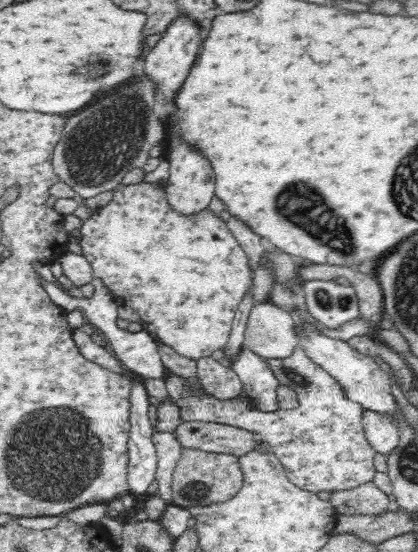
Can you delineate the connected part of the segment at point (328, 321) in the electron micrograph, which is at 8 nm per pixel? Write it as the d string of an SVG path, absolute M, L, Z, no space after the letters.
M313 280L302 286L306 311L320 327L339 329L360 316L359 298L348 283Z

